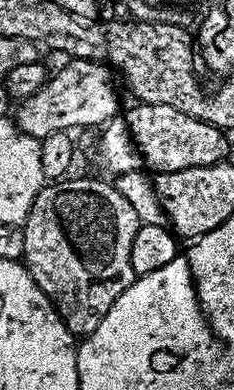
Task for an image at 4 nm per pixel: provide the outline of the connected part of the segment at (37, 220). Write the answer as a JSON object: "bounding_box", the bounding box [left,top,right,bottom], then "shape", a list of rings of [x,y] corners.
{"bounding_box":[21,179,140,338],"shape":[[[74,179],[43,183],[21,229],[24,234],[24,263],[31,278],[54,305],[58,317],[64,326],[68,326],[70,333],[75,338],[85,338],[96,330],[96,326],[100,326],[104,314],[112,310],[112,302],[116,302],[116,298],[120,298],[120,294],[124,294],[124,290],[128,290],[130,283],[136,279],[130,250],[140,221],[136,210],[128,206],[128,198],[124,198],[113,183]]]}

